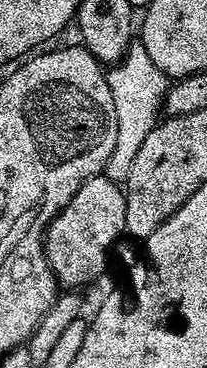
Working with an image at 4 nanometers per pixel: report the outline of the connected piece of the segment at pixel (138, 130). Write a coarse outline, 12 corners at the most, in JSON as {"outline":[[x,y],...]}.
{"outline":[[139,41],[106,76],[117,145],[103,174],[122,184],[160,122],[169,79]]}

